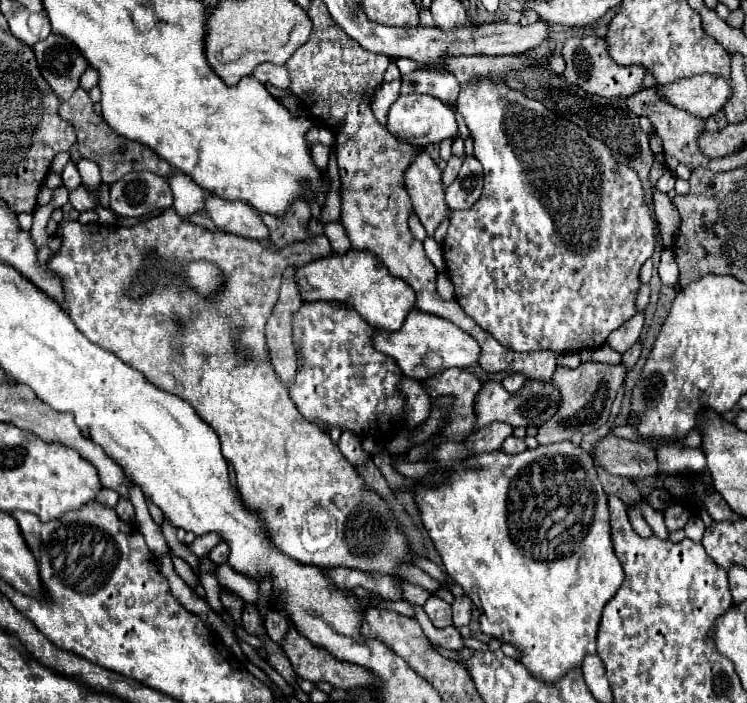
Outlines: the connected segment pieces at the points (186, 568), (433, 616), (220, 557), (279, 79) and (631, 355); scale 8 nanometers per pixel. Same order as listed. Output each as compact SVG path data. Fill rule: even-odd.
M172 552L171 556L174 570L176 571L176 574L186 582L186 584L200 584L200 580L198 580L198 576L194 574L194 570L189 566L187 562L185 562L180 557L176 556Z
M430 596L428 602L422 606L424 612L428 614L428 618L432 620L432 624L436 628L446 628L452 626L452 612L450 612L450 604L444 602L438 596Z
M220 542L218 546L214 546L214 548L210 550L210 558L212 558L212 562L216 562L218 566L220 566L220 564L226 564L226 558L228 558L228 546L226 546L224 542Z
M260 64L254 72L252 72L252 76L258 80L258 82L262 82L262 84L272 84L272 86L276 86L276 88L288 88L288 84L290 84L290 78L288 78L288 70L284 68L284 66L276 66L276 64Z
M636 342L630 350L626 350L626 352L622 354L622 364L624 364L624 368L626 368L626 370L632 370L634 364L638 362L638 358L640 358L640 344Z

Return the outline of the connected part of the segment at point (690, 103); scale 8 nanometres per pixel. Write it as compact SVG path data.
M692 76L688 80L656 86L656 92L666 104L674 104L674 108L686 110L700 118L708 118L720 110L730 96L730 80L716 76Z

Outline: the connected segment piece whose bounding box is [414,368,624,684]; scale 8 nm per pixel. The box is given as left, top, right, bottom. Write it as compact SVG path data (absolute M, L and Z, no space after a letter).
M450 368L450 370L444 370L428 380L424 380L424 388L428 390L430 398L434 400L436 396L454 396L456 398L456 404L454 404L454 410L450 412L450 420L444 424L442 432L446 436L444 442L440 442L438 450L434 450L432 458L436 458L440 464L438 464L438 470L448 470L448 478L444 480L444 484L440 484L440 488L416 488L416 504L420 506L420 512L422 512L422 522L424 522L424 528L430 536L430 540L434 542L436 550L440 552L442 556L442 562L446 566L446 572L448 576L460 584L464 588L464 592L472 598L472 602L476 604L476 608L482 612L480 614L480 630L492 638L498 638L500 642L508 642L512 644L516 650L518 650L518 662L522 662L530 676L534 676L536 680L540 682L556 682L560 678L564 678L570 670L576 670L582 666L582 660L590 654L596 654L596 636L598 636L598 628L600 628L600 616L602 616L602 610L604 606L608 604L608 600L612 600L612 596L616 594L616 590L620 588L620 582L624 580L624 570L622 570L622 564L620 560L616 558L614 554L614 548L612 548L612 538L610 538L610 512L608 512L608 502L606 502L606 492L598 480L598 474L596 474L596 464L594 464L594 458L582 450L580 446L574 446L572 442L558 442L558 444L548 444L548 446L538 446L536 450L526 450L526 452L520 452L516 456L508 456L500 450L496 452L488 452L488 454L480 454L478 458L474 460L466 460L464 464L464 448L460 448L462 440L466 436L472 434L472 404L474 404L474 396L476 392L480 390L480 380L468 372L468 370L456 370L456 368Z

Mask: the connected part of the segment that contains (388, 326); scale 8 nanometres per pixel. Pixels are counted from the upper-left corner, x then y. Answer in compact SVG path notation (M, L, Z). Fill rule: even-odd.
M370 252L332 254L328 258L314 260L296 270L296 284L304 302L314 300L338 300L360 312L366 322L380 330L398 330L408 312L416 308L416 292L408 284L388 272L388 268Z

